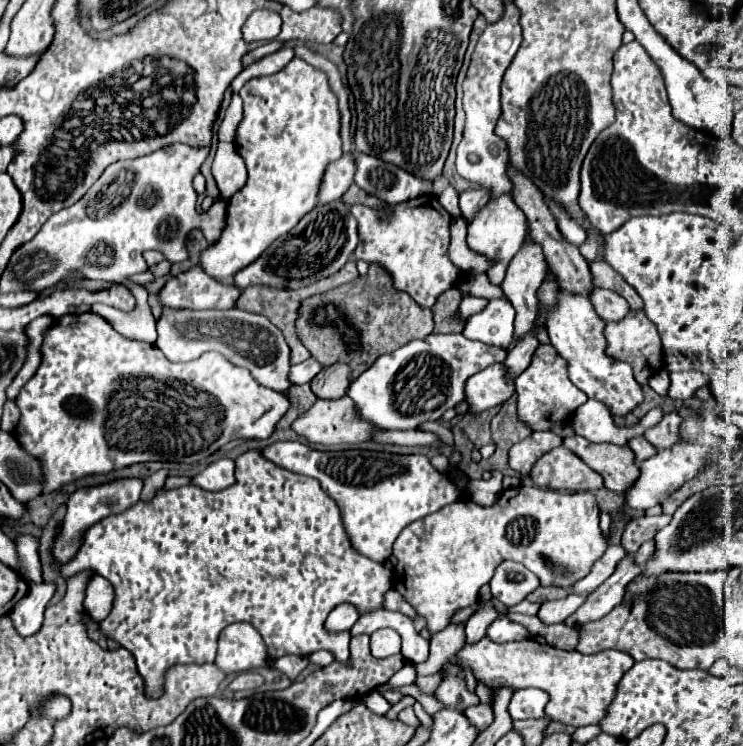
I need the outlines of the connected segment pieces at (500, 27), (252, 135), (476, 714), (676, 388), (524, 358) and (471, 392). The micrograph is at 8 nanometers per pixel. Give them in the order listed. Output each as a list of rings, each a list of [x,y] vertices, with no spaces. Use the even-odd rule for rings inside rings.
[[[506,4],[504,16],[488,26],[474,52],[472,52],[472,62],[468,68],[468,74],[464,78],[464,110],[466,110],[466,124],[462,132],[462,142],[458,144],[458,156],[456,156],[456,170],[462,178],[490,188],[492,198],[500,196],[502,192],[512,192],[512,182],[506,174],[506,164],[508,164],[508,146],[502,142],[502,138],[496,138],[494,126],[500,116],[500,82],[510,66],[520,42],[522,42],[522,28],[518,24],[520,12],[514,4]],[[478,156],[478,162],[472,162],[470,158]]]
[[[294,56],[294,60],[276,74],[248,80],[242,86],[240,96],[244,100],[244,118],[236,132],[236,148],[246,162],[248,182],[228,200],[228,220],[220,242],[206,248],[200,256],[200,266],[224,284],[232,284],[238,270],[252,264],[276,238],[288,234],[300,218],[318,204],[324,170],[342,156],[338,98],[328,84],[328,76],[302,58]]]
[[[476,704],[476,706],[470,706],[468,710],[464,710],[464,714],[468,716],[468,720],[478,728],[478,730],[484,730],[492,724],[494,720],[494,714],[492,714],[492,708],[488,704]]]
[[[686,370],[686,372],[672,372],[670,374],[670,392],[668,396],[672,400],[688,400],[696,394],[698,388],[708,386],[710,378],[704,372],[698,370]]]
[[[528,334],[518,342],[518,346],[514,350],[508,352],[508,358],[506,358],[504,364],[508,366],[510,378],[518,378],[518,374],[528,368],[528,364],[530,364],[538,346],[540,346],[540,342],[538,342],[536,334]]]
[[[488,366],[474,374],[466,382],[466,400],[470,402],[470,412],[482,412],[492,406],[500,406],[514,394],[514,382],[506,378],[506,366]]]

